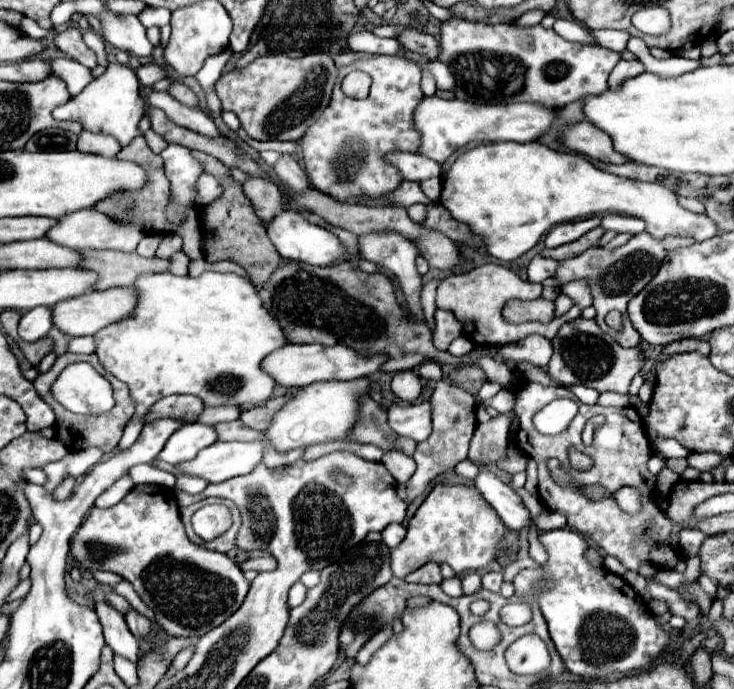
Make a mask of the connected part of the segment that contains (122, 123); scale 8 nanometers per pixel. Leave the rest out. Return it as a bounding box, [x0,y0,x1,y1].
[53,64,145,146]

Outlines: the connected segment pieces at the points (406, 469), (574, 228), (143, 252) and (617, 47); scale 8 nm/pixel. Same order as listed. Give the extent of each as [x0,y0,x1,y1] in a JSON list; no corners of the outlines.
[[381,452,415,484],[545,216,601,248],[137,232,165,258],[591,30,633,60]]

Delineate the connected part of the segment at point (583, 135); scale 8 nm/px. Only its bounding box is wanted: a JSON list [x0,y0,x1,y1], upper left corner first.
[561,122,629,164]

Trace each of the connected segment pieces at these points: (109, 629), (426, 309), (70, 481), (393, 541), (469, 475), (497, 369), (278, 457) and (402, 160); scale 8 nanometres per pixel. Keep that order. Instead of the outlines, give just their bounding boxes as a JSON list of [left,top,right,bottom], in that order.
[[95,602,139,662],[421,278,439,330],[53,476,75,500],[381,524,405,548],[454,460,480,481],[477,356,513,388],[265,450,303,468],[389,152,441,180]]

